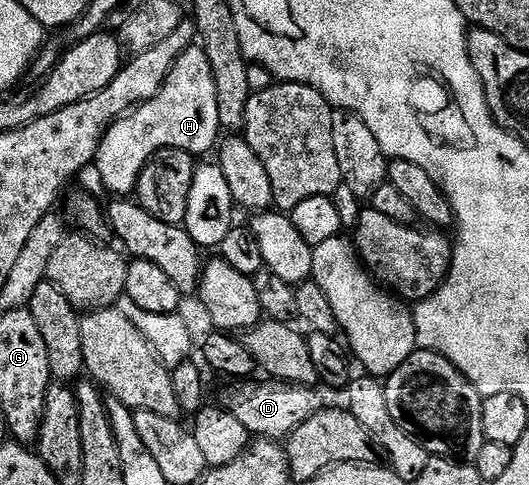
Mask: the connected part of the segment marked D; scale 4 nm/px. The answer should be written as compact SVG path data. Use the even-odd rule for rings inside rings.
M240 381L224 395L223 406L242 425L246 425L249 436L259 437L264 441L284 441L314 413L322 410L319 390L311 387L300 387L297 383L282 383L279 381Z

